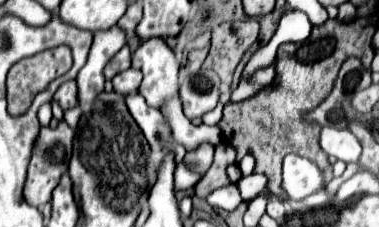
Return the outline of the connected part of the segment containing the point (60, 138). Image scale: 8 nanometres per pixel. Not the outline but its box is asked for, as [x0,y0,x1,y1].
[24,120,74,208]

